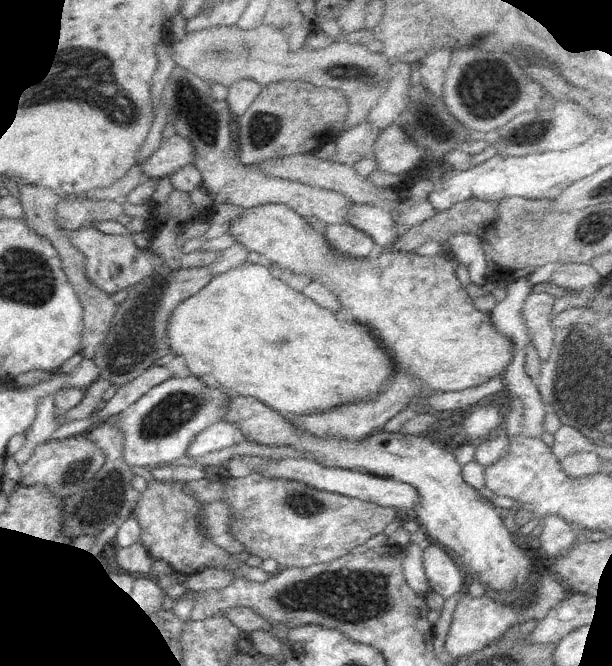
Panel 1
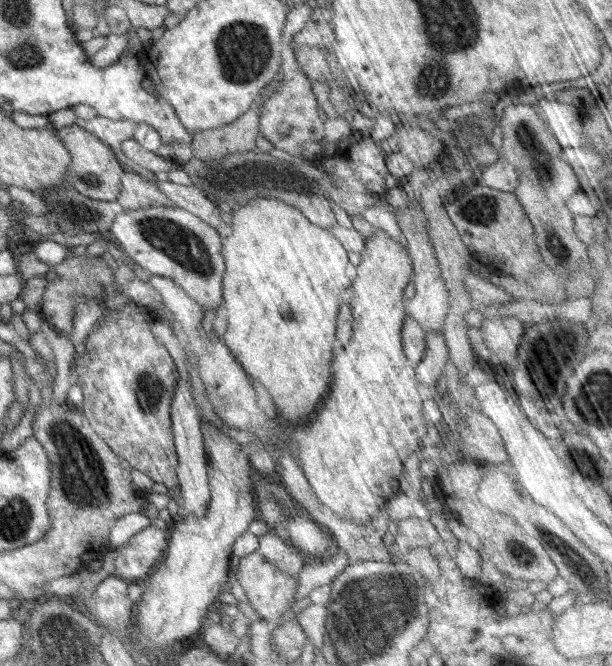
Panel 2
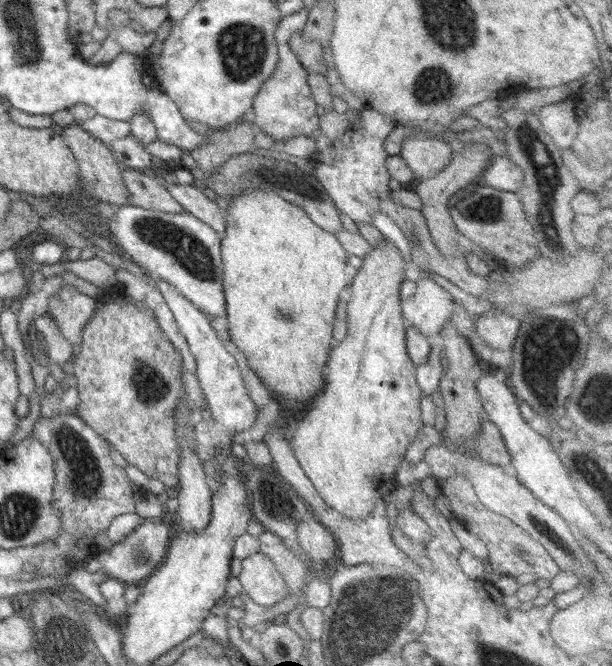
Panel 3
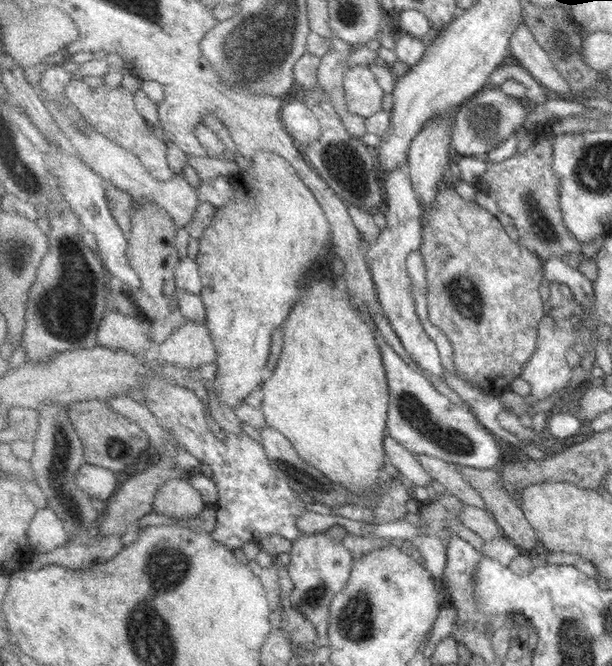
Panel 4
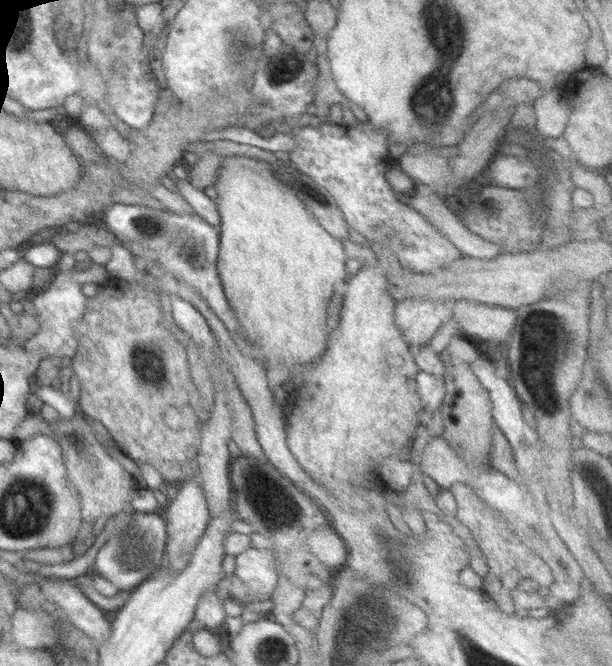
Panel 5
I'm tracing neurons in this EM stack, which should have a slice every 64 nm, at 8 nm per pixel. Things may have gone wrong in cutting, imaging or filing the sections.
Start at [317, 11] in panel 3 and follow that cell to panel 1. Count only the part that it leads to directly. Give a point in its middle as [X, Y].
[39, 202]

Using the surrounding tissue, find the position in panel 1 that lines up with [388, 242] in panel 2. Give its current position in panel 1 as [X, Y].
[256, 221]

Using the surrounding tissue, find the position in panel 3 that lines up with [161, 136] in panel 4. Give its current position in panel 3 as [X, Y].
[460, 523]

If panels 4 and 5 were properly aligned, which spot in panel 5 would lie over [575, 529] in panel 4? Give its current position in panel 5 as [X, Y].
[24, 148]

